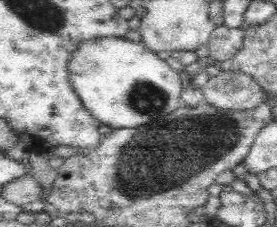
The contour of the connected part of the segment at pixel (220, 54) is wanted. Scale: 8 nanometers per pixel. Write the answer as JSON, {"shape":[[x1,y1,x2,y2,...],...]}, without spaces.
{"shape":[[224,24,213,29,207,45,208,58,212,64,219,65,235,58,244,44,244,30,229,28]]}

